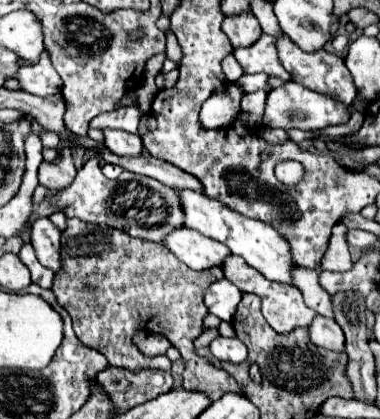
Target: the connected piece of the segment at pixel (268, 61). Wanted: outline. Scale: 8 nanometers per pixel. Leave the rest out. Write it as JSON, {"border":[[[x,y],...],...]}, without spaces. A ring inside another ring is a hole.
{"border":[[[262,35],[256,45],[248,49],[234,49],[236,61],[242,65],[244,73],[266,73],[280,77],[282,81],[290,81],[292,75],[280,65],[276,51],[276,37]]]}

